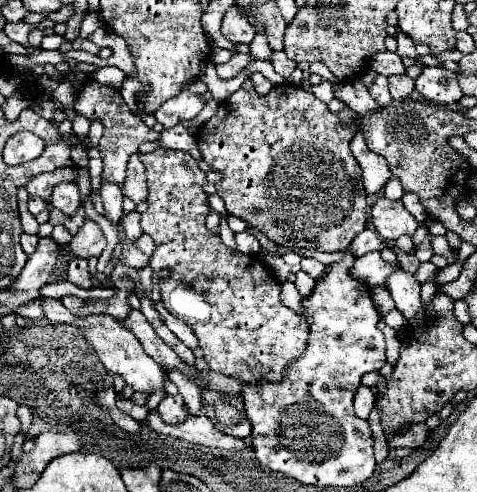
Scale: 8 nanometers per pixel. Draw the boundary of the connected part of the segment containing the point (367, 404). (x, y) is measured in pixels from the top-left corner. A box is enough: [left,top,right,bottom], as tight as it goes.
[354,386,376,420]

